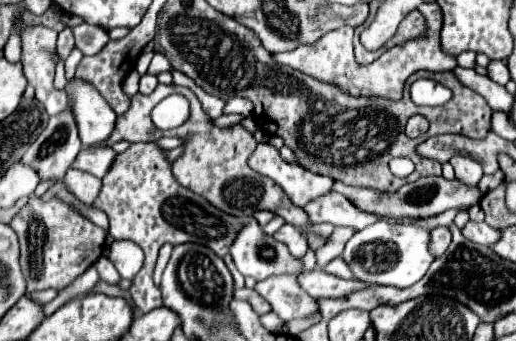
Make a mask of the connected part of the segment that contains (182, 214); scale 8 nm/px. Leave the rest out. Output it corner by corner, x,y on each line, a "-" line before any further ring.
132,143
124,153
114,157
114,165
110,165
110,173
102,177
102,189
92,203
96,209
108,215
110,235
114,239
134,241
146,255
144,267
134,277
130,287
132,301
140,313
162,307
162,295
152,283
152,273
158,251
164,243
198,243
210,247
218,257
224,257
234,237
238,237
238,229
244,225
242,219
218,211
218,207
208,205
202,195
194,195
190,189
182,187
174,179
170,165
172,163
166,159
166,151
156,143

